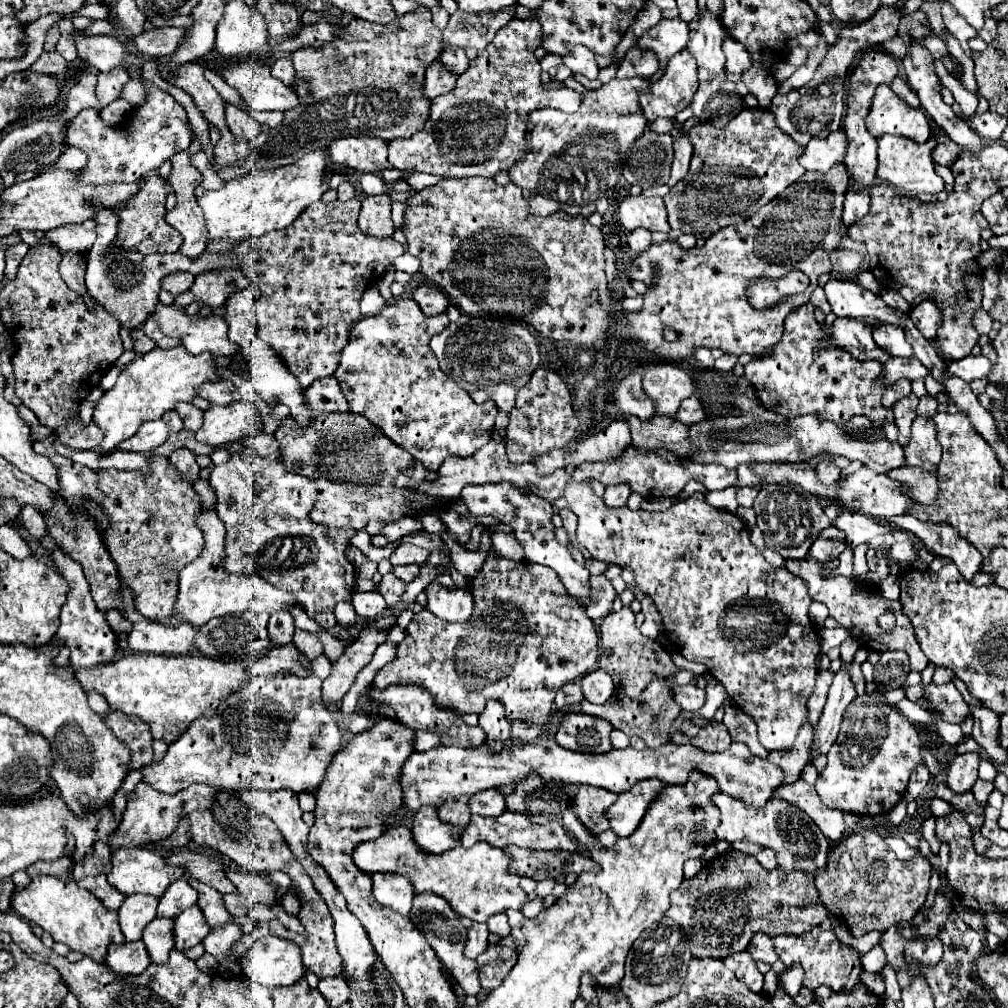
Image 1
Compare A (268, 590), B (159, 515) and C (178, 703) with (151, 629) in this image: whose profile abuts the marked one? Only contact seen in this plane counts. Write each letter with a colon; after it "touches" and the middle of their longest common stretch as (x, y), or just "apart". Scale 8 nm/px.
A: touches (190, 623)
B: touches (141, 613)
C: touches (162, 653)

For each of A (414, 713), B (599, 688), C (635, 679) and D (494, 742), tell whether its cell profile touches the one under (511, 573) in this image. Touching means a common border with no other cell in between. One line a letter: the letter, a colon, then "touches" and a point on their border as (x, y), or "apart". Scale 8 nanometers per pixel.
A: touches (425, 690)
B: touches (587, 673)
C: touches (599, 645)
D: touches (502, 705)

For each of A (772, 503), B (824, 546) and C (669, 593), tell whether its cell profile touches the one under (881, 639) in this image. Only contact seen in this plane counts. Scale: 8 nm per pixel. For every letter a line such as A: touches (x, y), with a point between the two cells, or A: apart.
A: touches (796, 558)
B: touches (814, 559)
C: touches (802, 579)

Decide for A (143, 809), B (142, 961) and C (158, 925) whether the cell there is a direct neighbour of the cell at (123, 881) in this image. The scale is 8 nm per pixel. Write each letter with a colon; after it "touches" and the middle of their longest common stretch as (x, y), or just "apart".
A: touches (129, 847)
B: apart
C: apart

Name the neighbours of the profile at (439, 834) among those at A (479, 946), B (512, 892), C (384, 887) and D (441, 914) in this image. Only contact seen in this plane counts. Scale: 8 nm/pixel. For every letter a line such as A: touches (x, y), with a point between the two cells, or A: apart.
A: apart
B: touches (427, 851)
C: apart
D: apart

